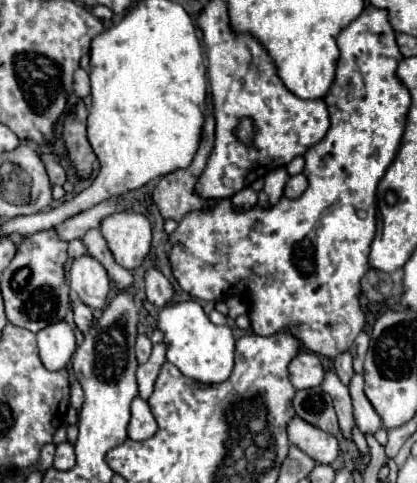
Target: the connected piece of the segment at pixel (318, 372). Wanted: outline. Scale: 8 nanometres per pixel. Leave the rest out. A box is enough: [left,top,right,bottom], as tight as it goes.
[289,350,325,390]

